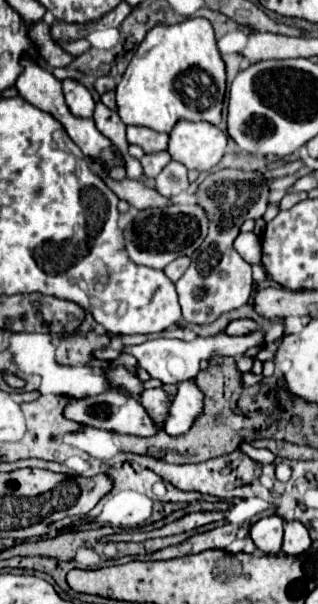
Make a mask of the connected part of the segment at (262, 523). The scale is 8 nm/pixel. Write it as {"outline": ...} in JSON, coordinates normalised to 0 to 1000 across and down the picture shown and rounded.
{"outline":[[[836,854],[792,871],[786,891],[818,914],[874,917],[887,907],[887,874],[893,861],[881,854]]]}

